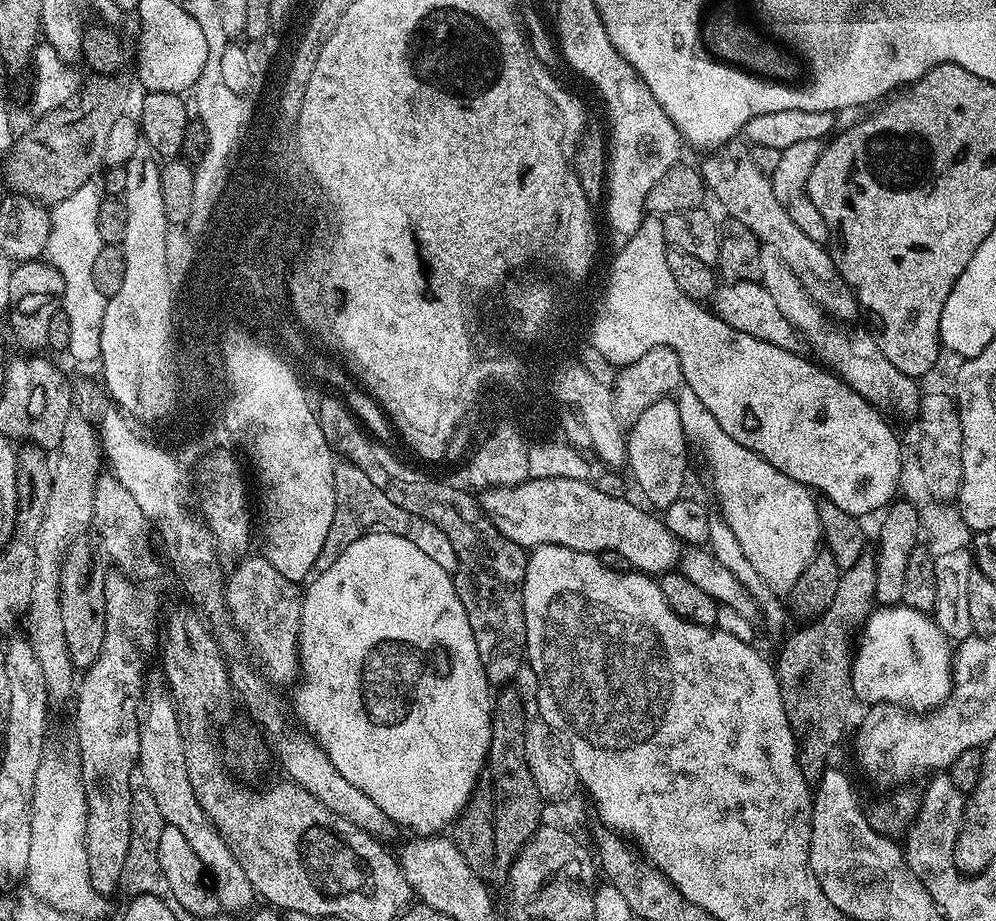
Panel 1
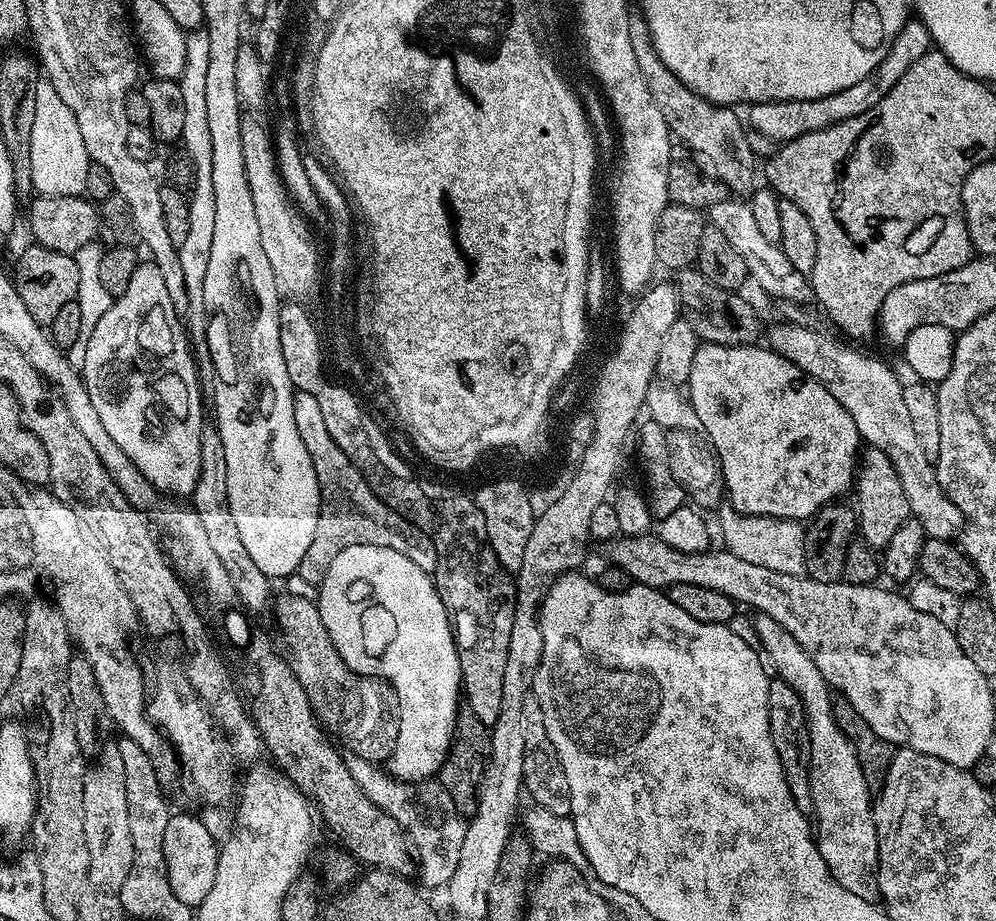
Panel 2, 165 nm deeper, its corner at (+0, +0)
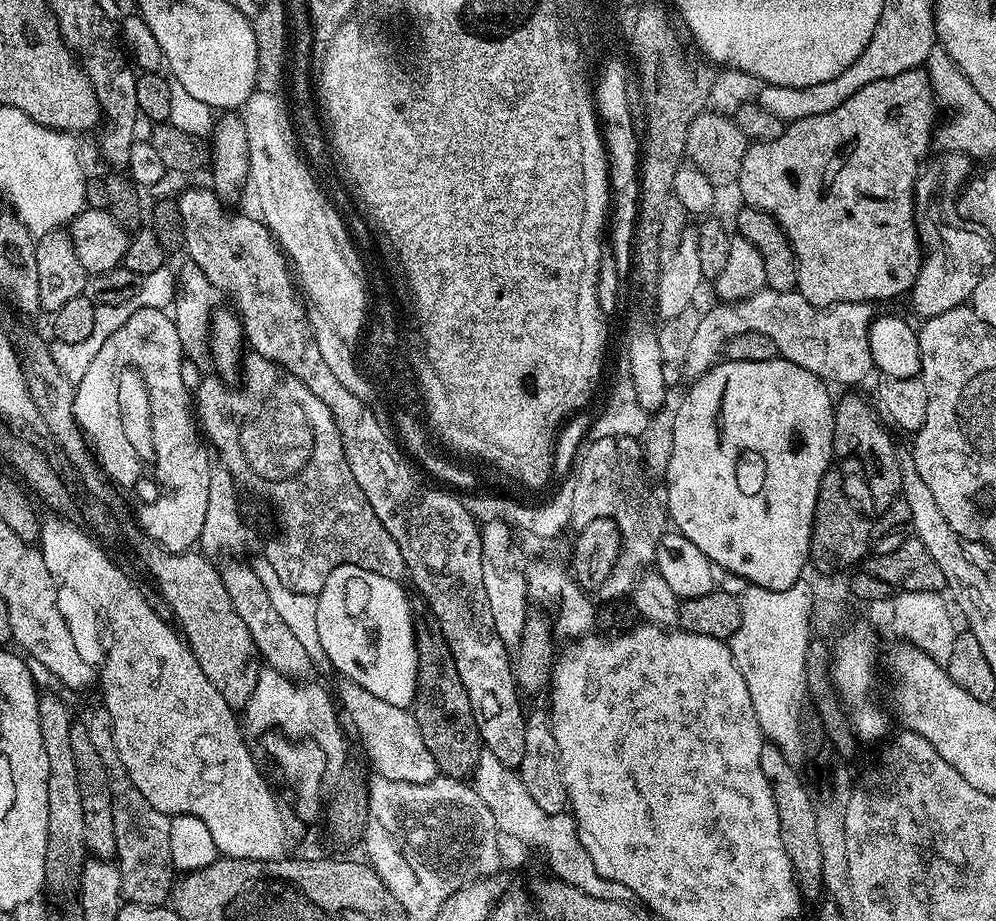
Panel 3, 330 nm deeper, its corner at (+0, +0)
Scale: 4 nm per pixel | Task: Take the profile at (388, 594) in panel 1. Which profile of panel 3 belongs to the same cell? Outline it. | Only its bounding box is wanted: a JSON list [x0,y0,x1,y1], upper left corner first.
[316,564,418,708]

